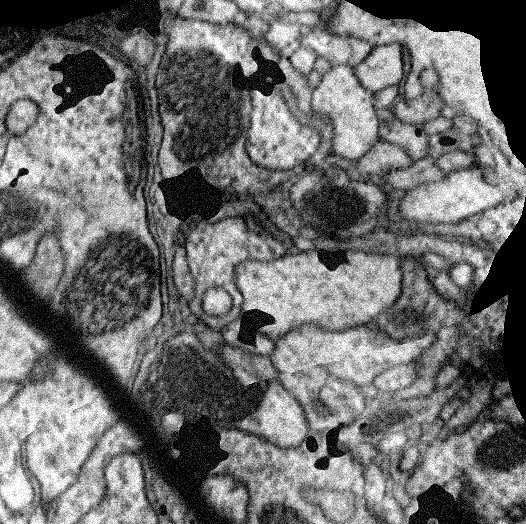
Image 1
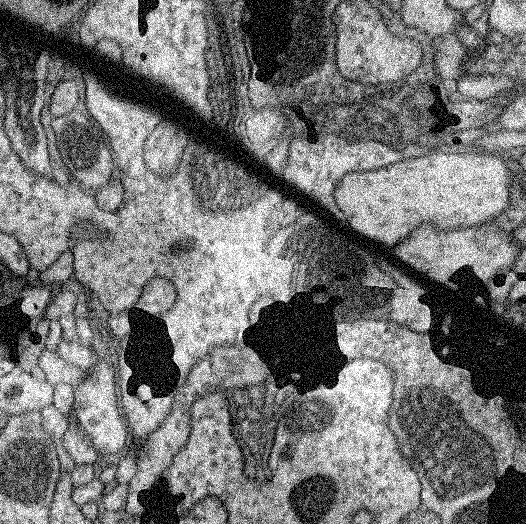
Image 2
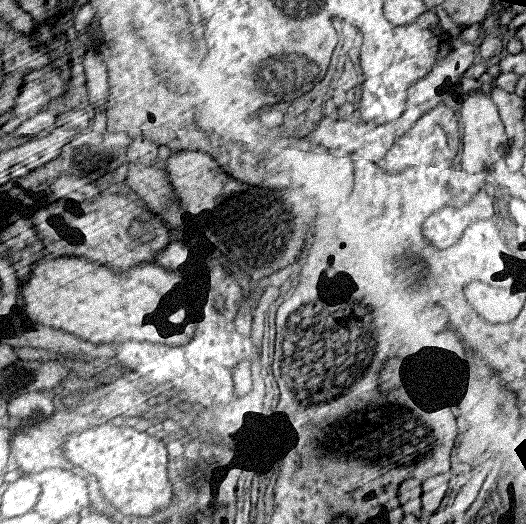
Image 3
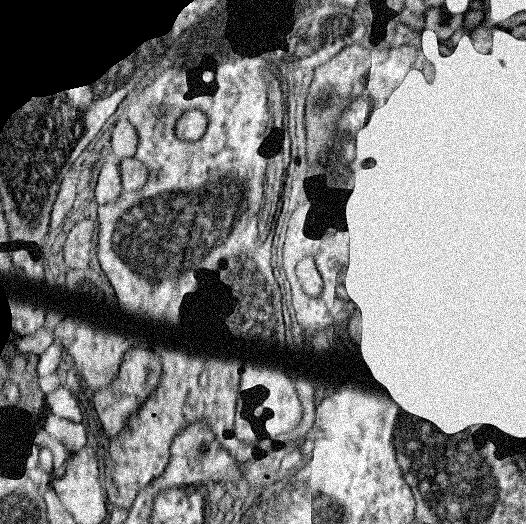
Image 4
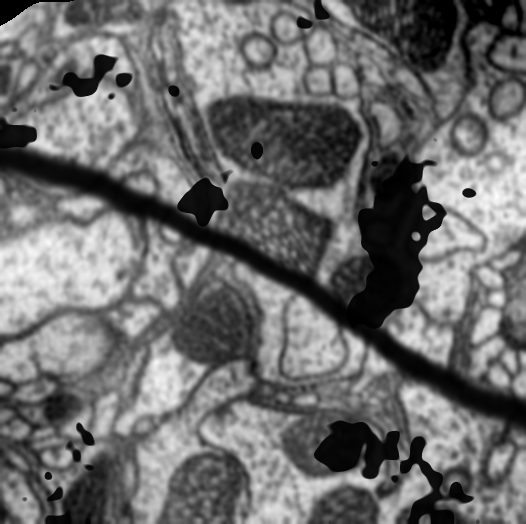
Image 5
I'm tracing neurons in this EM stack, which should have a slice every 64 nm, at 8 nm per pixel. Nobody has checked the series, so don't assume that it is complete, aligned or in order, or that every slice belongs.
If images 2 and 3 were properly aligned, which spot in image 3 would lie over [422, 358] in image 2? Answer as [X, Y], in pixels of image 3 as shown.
[178, 123]

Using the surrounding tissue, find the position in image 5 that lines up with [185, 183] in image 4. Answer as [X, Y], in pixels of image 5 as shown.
[277, 103]

